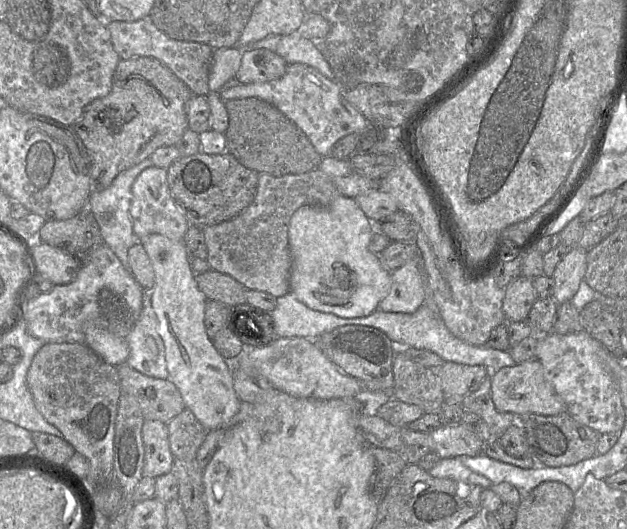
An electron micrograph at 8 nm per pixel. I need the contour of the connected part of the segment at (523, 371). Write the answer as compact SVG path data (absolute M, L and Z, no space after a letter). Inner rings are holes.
M537 359L517 363L490 373L491 396L496 409L504 413L512 413L518 417L529 414L555 416L567 413L562 398L547 379L542 364Z

